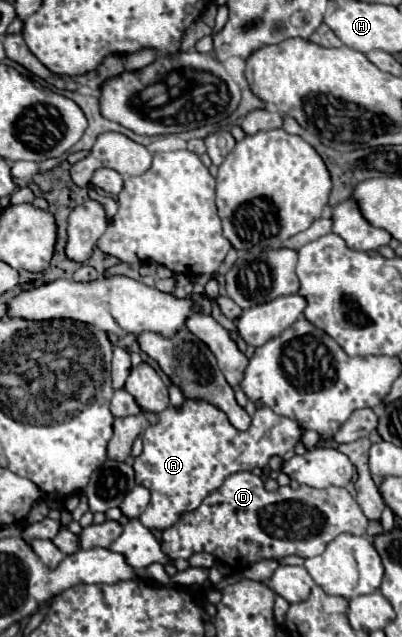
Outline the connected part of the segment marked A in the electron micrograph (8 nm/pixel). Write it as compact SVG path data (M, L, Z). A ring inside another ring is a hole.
M185 398L181 406L169 404L163 412L157 414L157 422L149 424L147 430L143 432L143 452L133 462L137 484L143 484L151 492L151 502L145 508L145 512L139 516L139 522L147 528L157 528L157 530L165 530L173 526L185 512L195 510L209 492L217 490L217 486L221 486L227 476L241 470L265 468L271 456L283 456L285 452L293 450L295 444L301 442L303 432L305 428L301 426L301 422L279 416L267 406L257 406L249 430L241 432L235 426L231 426L225 412L221 412L217 406L205 400Z

